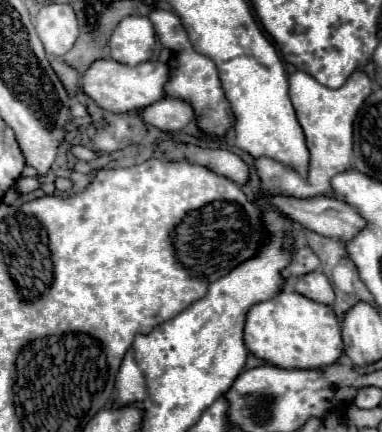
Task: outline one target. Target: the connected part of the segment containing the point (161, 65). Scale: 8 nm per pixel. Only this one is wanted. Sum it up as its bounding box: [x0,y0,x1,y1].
[83,60,171,112]

